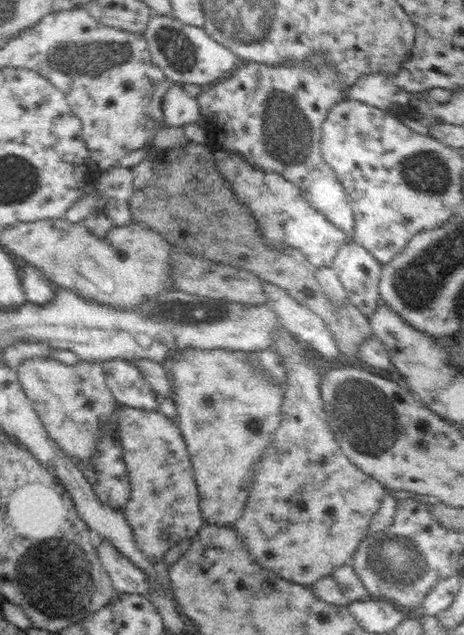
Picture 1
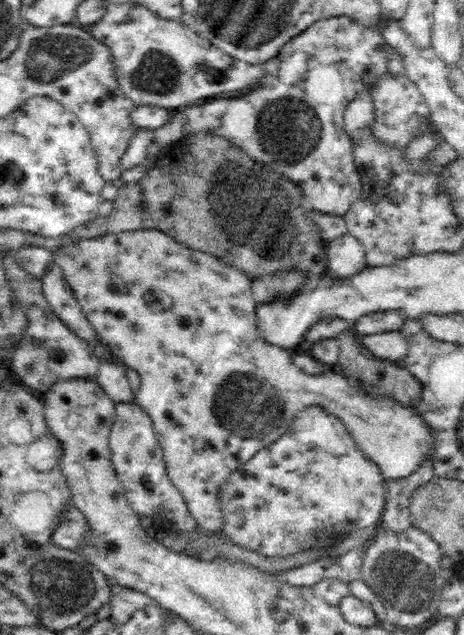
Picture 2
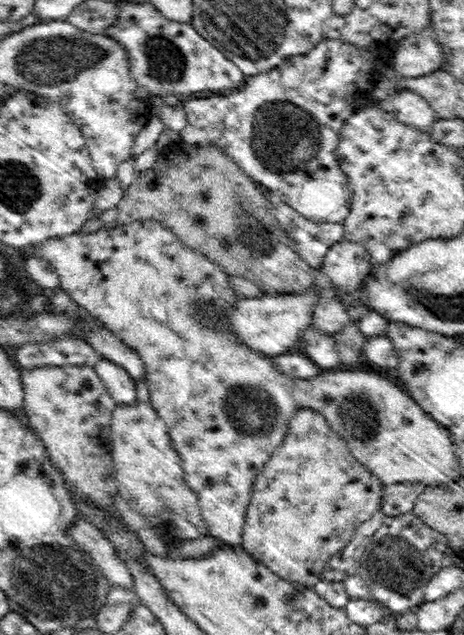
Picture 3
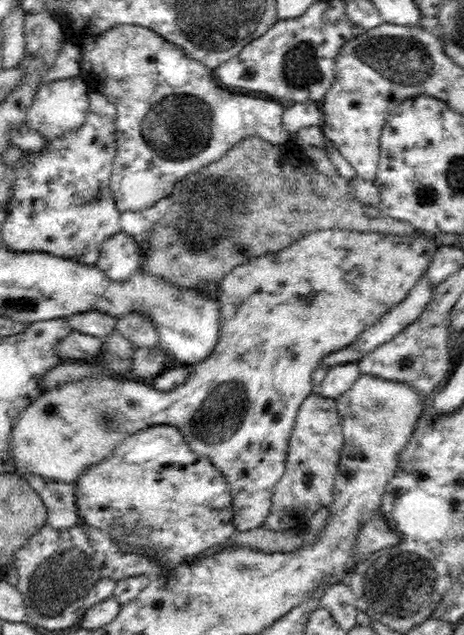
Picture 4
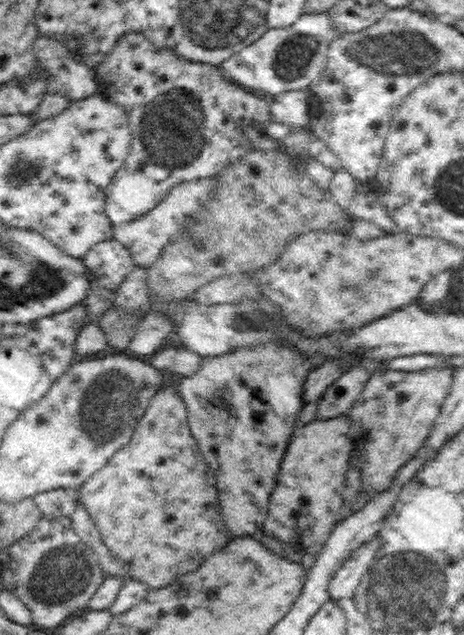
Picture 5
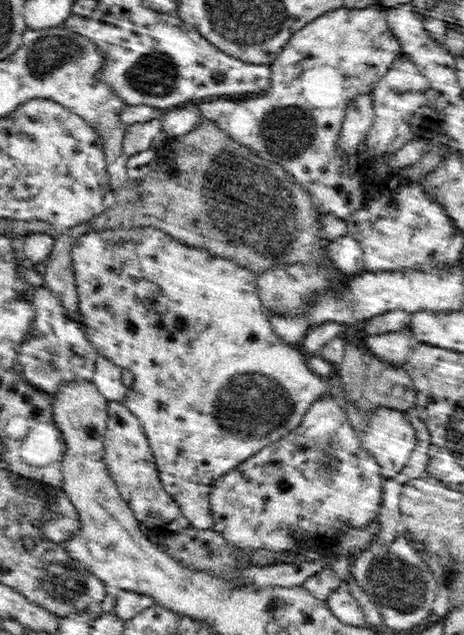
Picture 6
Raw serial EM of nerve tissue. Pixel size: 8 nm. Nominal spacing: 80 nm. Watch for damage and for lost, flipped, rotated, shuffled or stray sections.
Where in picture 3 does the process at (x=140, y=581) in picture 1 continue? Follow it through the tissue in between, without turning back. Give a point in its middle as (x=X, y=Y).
(x=86, y=537)

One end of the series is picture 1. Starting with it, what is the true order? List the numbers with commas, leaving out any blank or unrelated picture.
1, 5, 3, 4, 2, 6

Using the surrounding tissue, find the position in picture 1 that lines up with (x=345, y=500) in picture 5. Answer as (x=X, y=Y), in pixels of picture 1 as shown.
(x=120, y=491)

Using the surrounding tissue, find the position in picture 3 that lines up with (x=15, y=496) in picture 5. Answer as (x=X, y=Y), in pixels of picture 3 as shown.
(x=442, y=490)

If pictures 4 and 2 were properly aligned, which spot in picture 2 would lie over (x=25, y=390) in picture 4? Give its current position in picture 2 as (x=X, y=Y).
(x=428, y=398)

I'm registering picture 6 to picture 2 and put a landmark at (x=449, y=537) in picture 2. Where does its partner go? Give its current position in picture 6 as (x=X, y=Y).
(x=441, y=537)

